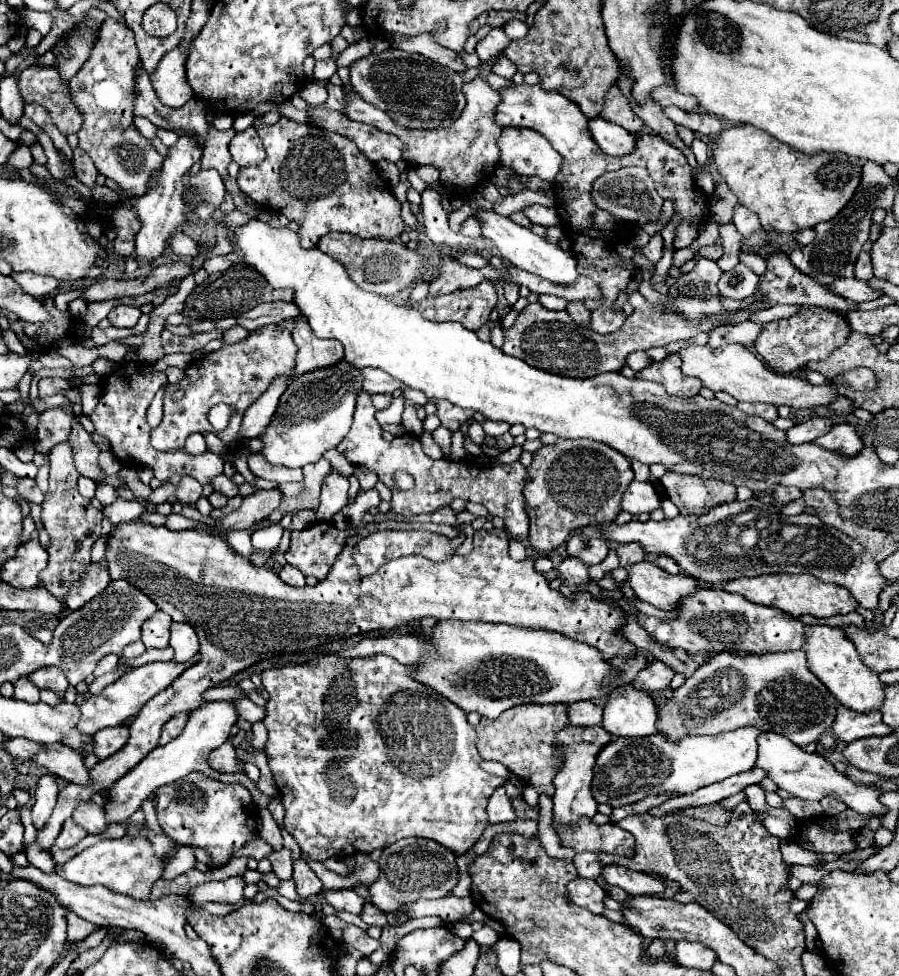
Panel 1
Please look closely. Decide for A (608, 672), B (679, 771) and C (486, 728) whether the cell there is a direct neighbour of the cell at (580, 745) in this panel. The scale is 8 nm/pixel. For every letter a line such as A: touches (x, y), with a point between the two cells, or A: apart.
A: apart
B: touches (592, 771)
C: touches (561, 759)

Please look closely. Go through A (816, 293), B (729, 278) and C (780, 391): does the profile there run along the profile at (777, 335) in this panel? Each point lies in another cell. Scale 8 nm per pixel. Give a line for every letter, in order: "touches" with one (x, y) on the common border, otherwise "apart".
A: touches (824, 308)
B: apart
C: touches (767, 365)

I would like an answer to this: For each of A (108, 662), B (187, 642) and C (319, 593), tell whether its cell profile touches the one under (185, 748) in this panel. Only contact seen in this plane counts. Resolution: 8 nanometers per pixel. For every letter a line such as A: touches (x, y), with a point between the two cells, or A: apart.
A: apart
B: apart
C: touches (132, 767)

